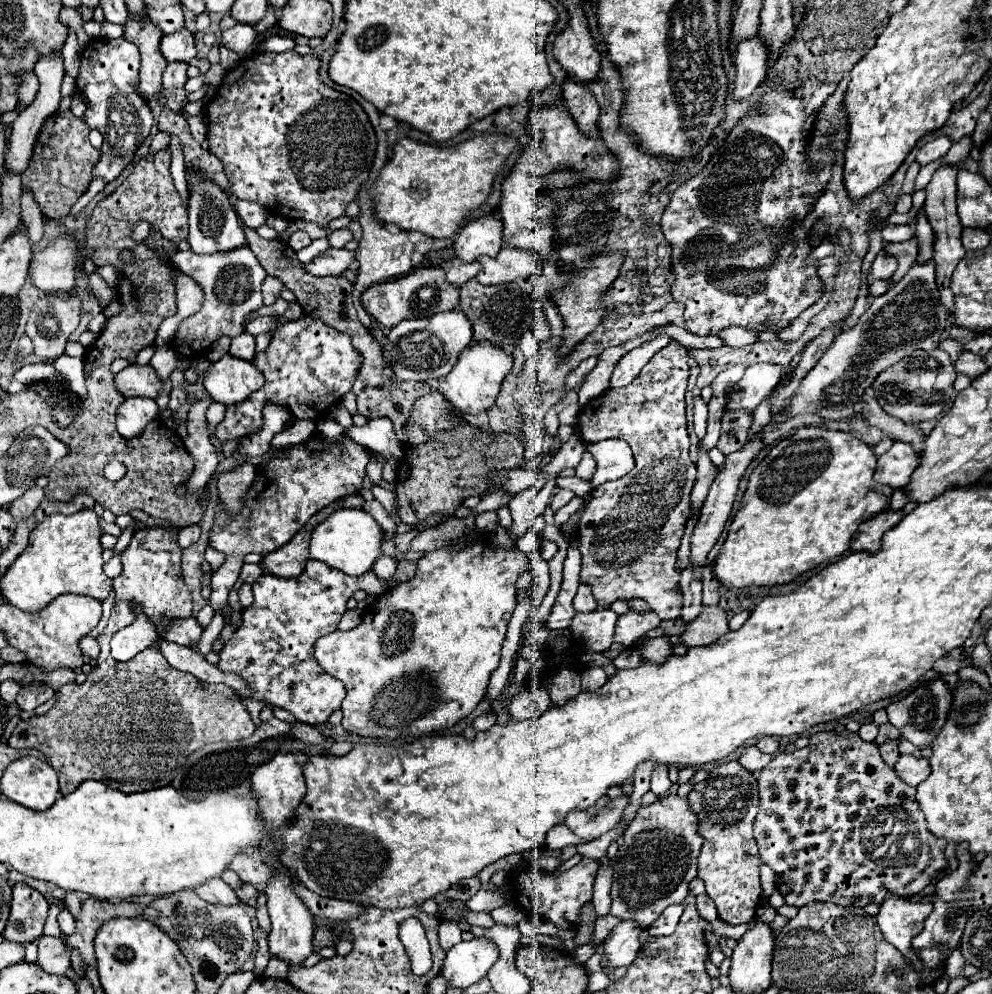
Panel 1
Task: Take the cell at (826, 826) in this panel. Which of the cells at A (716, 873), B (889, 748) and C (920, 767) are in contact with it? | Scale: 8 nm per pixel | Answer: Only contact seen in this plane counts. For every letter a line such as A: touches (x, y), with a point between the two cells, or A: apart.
A: touches (753, 821)
B: touches (883, 759)
C: touches (901, 779)

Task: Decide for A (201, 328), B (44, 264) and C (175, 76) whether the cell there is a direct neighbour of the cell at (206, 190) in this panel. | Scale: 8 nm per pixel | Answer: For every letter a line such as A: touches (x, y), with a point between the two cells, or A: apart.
A: touches (217, 252)
B: apart
C: apart

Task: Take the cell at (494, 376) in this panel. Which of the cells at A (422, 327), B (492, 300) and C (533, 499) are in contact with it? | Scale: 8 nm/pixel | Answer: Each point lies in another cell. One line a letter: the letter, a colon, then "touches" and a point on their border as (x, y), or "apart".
A: touches (455, 363)
B: touches (494, 345)
C: apart

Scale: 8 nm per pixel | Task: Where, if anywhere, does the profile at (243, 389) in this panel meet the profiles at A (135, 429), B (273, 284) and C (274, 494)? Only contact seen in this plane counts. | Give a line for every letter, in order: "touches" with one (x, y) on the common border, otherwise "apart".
A: apart
B: apart
C: apart

